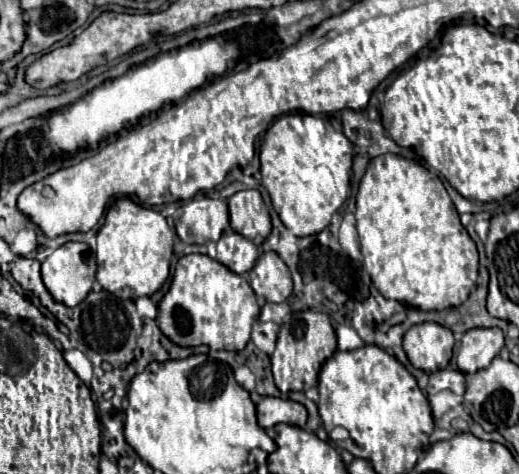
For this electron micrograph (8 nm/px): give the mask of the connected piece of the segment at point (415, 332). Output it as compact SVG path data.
M433 322L411 326L403 336L403 350L407 352L409 362L427 374L447 368L453 344L453 332Z

